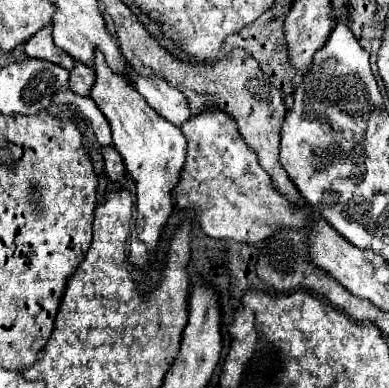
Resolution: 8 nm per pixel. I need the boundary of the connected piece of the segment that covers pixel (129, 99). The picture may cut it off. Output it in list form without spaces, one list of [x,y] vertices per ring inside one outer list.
[[[101,52],[95,54],[95,76],[97,80],[91,90],[91,98],[109,120],[113,144],[125,162],[125,170],[135,180],[137,230],[131,232],[129,260],[133,266],[147,270],[157,254],[161,232],[173,212],[173,188],[181,180],[187,142],[179,128],[173,128],[173,124],[161,120],[161,116],[157,116],[149,104],[141,100],[141,94],[125,76],[113,74],[111,68],[107,68]]]

